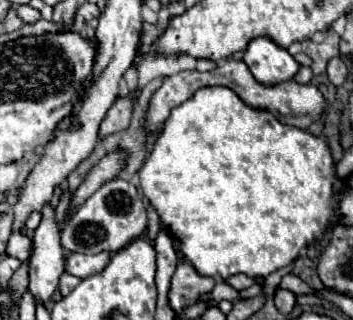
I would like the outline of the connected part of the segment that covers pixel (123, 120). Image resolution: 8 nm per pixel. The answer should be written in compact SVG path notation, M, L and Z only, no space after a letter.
M130 96L118 98L118 100L112 104L112 108L108 110L106 118L102 120L102 124L100 124L100 134L102 134L102 136L108 136L108 134L112 134L112 132L118 132L118 130L128 128L128 124L130 124L130 112L132 112L132 100L130 100Z

